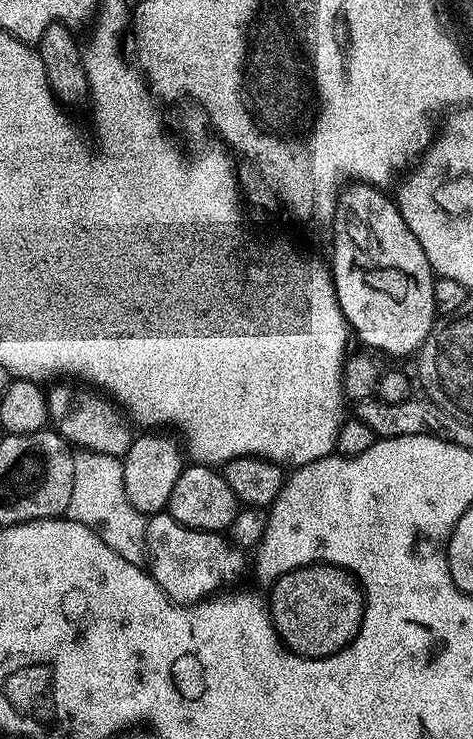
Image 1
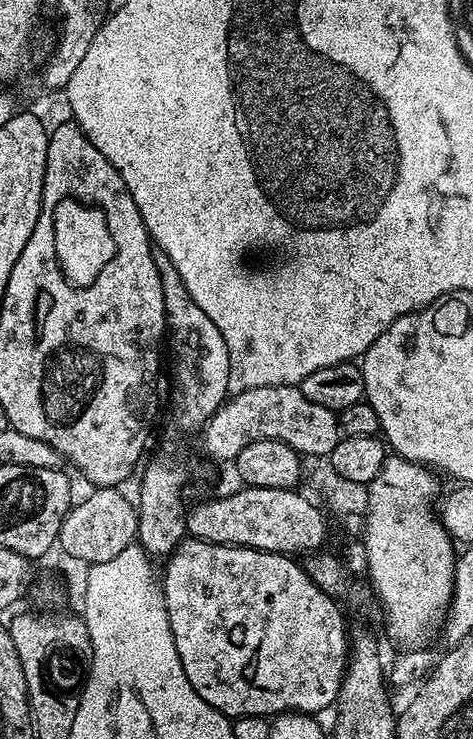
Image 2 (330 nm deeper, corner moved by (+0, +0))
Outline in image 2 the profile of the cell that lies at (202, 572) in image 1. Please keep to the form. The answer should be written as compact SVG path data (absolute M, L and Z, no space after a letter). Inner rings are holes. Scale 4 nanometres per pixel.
M185 538L176 547L172 555L167 557L168 564L162 568L162 587L164 601L168 611L170 630L174 634L174 646L178 646L178 658L182 658L182 670L186 670L186 678L190 678L190 686L198 690L198 698L202 702L210 702L214 710L223 716L267 716L275 718L287 711L305 714L320 714L323 708L331 709L336 703L336 695L340 693L340 683L344 680L344 669L348 667L350 656L350 628L344 625L341 605L326 595L305 574L303 567L296 564L291 555L279 552L263 552L253 548L233 548L230 544L211 544L205 540Z

